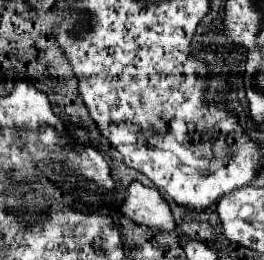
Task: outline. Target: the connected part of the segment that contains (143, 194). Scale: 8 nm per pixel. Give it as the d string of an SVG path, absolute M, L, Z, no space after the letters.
M133 182L127 188L127 200L125 206L121 206L121 212L135 224L147 226L153 232L177 230L177 222L167 200L155 188L147 188L139 182Z

